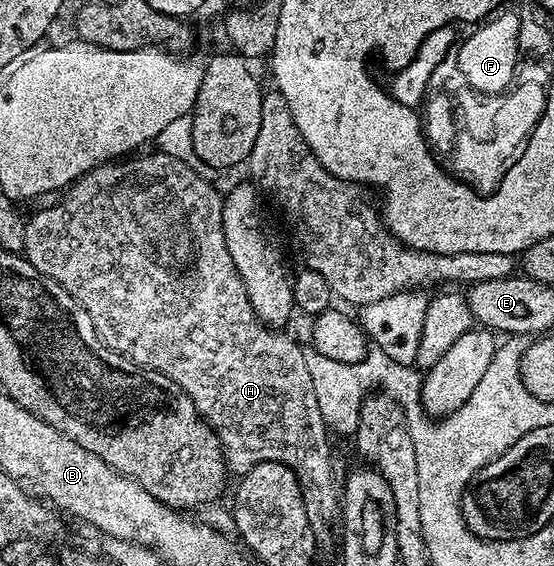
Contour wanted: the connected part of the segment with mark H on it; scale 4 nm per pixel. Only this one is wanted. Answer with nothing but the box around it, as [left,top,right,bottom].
[22,152,341,548]

